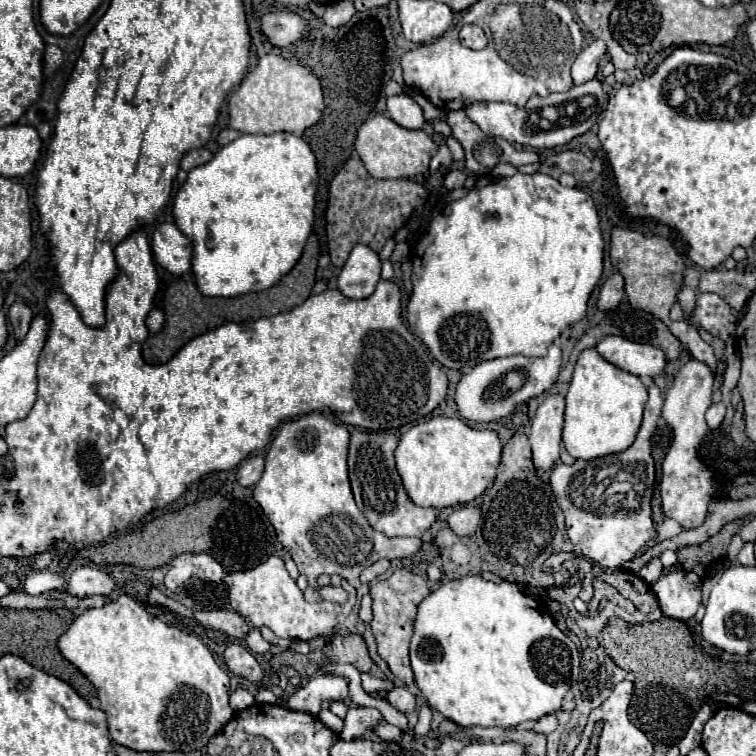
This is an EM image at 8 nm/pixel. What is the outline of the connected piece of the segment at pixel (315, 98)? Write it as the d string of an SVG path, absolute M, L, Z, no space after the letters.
M268 53L244 77L236 93L230 95L230 127L240 133L278 133L288 131L302 135L304 129L320 121L324 111L324 95L320 79L300 65L298 59L284 59L282 55Z

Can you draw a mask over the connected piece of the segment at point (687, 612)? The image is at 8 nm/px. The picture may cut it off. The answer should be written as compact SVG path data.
M672 571L662 575L652 591L658 597L660 609L666 617L688 621L696 615L702 601L702 579L694 571Z

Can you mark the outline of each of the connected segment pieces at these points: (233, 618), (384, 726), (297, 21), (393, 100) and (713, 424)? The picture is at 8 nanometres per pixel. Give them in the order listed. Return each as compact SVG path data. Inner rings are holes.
M222 609L222 611L200 611L200 613L196 613L196 619L208 629L222 631L222 633L236 637L236 639L246 637L246 633L250 631L250 625L236 611L226 611L226 609Z
M386 721L378 723L378 725L372 729L372 733L374 733L376 737L380 737L382 741L400 741L400 737L402 737L402 731L400 731L398 727L386 723Z
M280 9L280 11L266 13L262 17L260 29L272 41L272 45L288 47L294 41L302 39L302 35L306 31L306 21L298 13L292 13L288 9Z
M408 95L388 97L386 109L388 109L390 119L396 121L398 125L406 127L406 129L422 129L422 125L426 123L424 113L420 111L420 105L412 97L408 97ZM420 119L422 119L422 123L420 123Z
M714 403L714 405L710 405L708 411L706 411L708 427L710 427L710 429L716 429L716 427L722 423L724 415L726 415L726 407L724 407L722 403Z

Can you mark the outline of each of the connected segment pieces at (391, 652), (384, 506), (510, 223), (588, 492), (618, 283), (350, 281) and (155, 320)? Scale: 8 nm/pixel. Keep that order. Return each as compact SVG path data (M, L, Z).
M396 569L390 579L384 581L376 581L370 587L370 595L374 599L374 619L370 623L376 643L378 643L378 653L380 657L390 665L390 671L394 673L396 679L400 679L400 683L404 685L412 685L414 683L414 673L410 667L410 657L408 657L408 647L410 647L410 637L414 633L414 619L416 619L416 609L418 603L430 593L428 583L406 569Z
M352 431L350 453L348 453L348 471L350 471L352 493L354 493L356 505L366 515L372 529L376 529L388 537L422 537L422 533L430 529L430 523L434 523L434 519L438 517L440 511L418 507L406 495L406 489L402 485L402 479L400 479L396 463L394 463L396 441L398 439L394 435Z
M516 173L512 177L504 177L482 189L470 191L462 199L448 203L446 209L432 219L426 235L420 239L420 243L416 245L416 251L414 251L414 273L412 273L414 289L412 289L410 301L408 301L410 329L414 335L418 335L426 343L426 347L430 349L434 359L450 369L468 371L482 361L510 357L510 355L518 355L518 353L526 355L526 357L544 357L548 345L556 337L560 337L560 333L568 325L586 317L588 299L602 277L602 261L604 261L604 239L600 233L600 219L598 219L594 201L588 193L584 193L576 187L574 189L564 187L554 177L544 175L544 173L532 173L532 175Z
M652 383L648 387L648 403L644 409L644 421L636 441L618 455L606 455L592 461L578 459L572 465L558 461L550 469L550 487L564 513L566 533L578 553L596 561L602 567L616 569L630 561L650 539L656 537L656 525L652 521L652 493L656 481L656 469L652 459L650 439L656 431L656 423L662 413L662 391Z
M616 271L612 277L608 277L600 289L598 307L600 309L612 309L624 299L624 277Z
M366 245L352 249L346 265L338 275L338 289L350 299L366 299L380 281L380 257Z
M154 309L148 319L146 319L146 325L150 329L150 333L158 333L162 329L162 323L164 323L164 315L162 315L162 309Z

